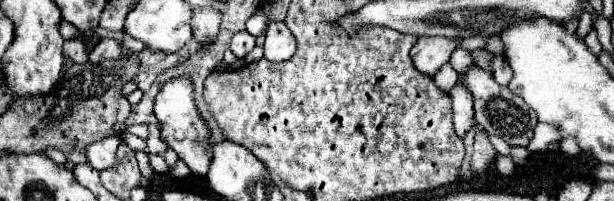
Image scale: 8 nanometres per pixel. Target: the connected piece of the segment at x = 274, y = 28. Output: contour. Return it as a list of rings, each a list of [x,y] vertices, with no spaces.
[[[271,23],[265,33],[265,59],[287,61],[295,53],[295,39],[285,23]]]

